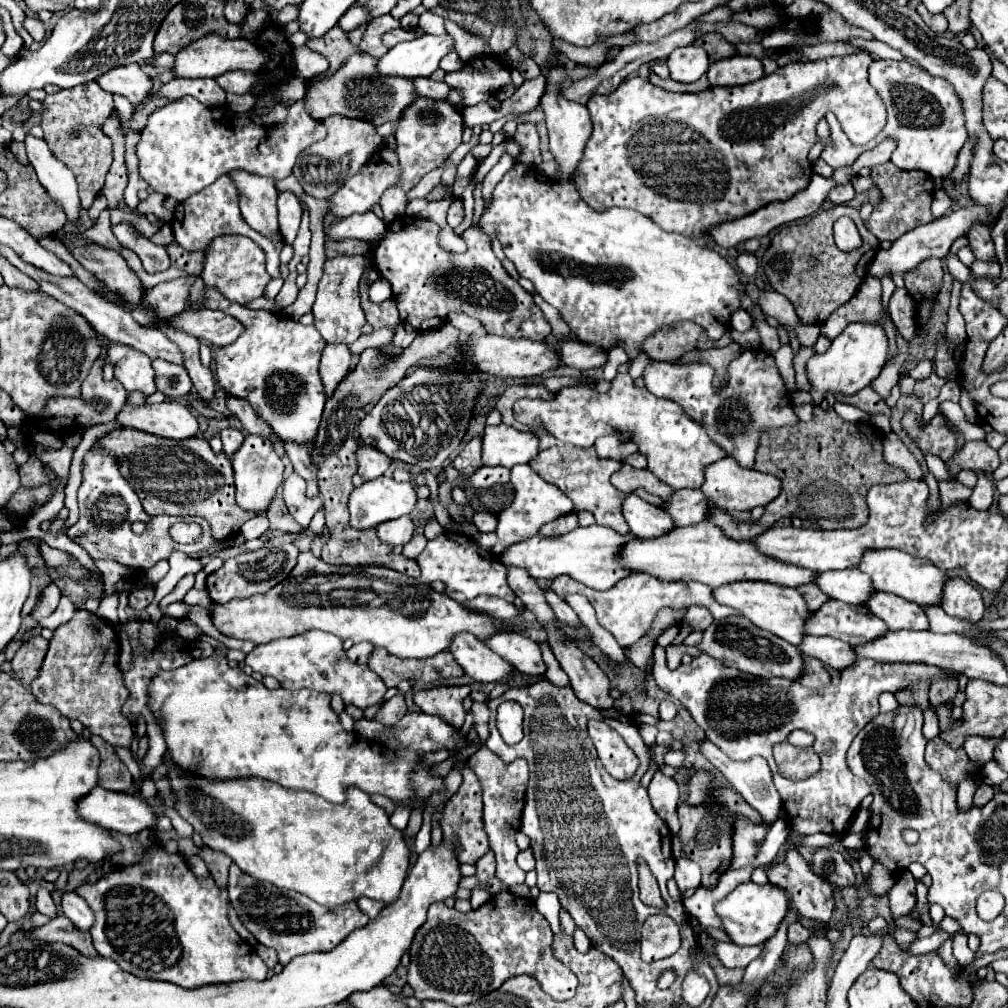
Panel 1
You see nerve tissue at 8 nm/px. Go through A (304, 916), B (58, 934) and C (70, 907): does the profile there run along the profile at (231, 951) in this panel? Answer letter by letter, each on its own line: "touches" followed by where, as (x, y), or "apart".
A: touches (228, 895)
B: touches (93, 943)
C: touches (89, 907)

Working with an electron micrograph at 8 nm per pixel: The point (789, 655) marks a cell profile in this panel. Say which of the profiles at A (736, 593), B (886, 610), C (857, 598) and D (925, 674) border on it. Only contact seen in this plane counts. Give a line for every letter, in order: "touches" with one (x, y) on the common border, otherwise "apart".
A: touches (766, 630)
B: apart
C: apart
D: touches (747, 672)

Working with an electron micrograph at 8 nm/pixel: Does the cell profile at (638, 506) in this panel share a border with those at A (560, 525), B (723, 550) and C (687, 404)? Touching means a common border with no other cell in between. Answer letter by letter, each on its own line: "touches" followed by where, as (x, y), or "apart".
A: apart
B: touches (658, 536)
C: apart

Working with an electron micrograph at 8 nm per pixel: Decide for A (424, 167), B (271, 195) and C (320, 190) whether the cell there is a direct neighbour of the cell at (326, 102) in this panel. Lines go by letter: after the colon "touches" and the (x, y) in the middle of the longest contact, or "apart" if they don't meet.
A: touches (406, 108)
B: apart
C: touches (350, 118)

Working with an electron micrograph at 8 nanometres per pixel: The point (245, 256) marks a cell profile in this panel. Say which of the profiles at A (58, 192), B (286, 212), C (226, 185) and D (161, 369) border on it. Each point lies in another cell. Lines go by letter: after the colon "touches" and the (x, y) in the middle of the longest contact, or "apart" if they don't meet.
A: apart
B: apart
C: touches (252, 241)
D: apart

